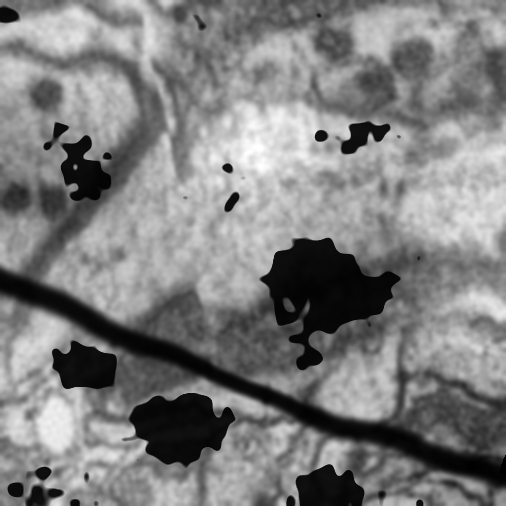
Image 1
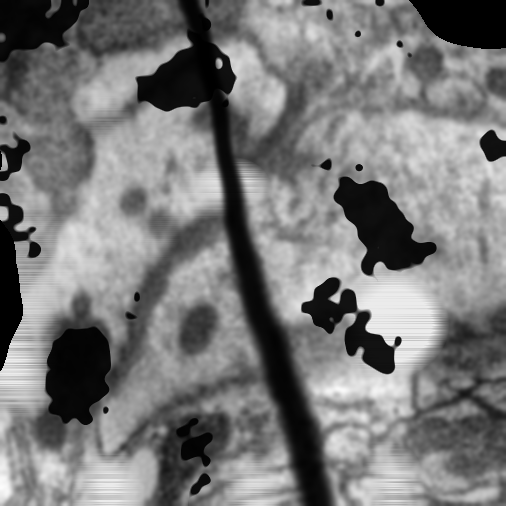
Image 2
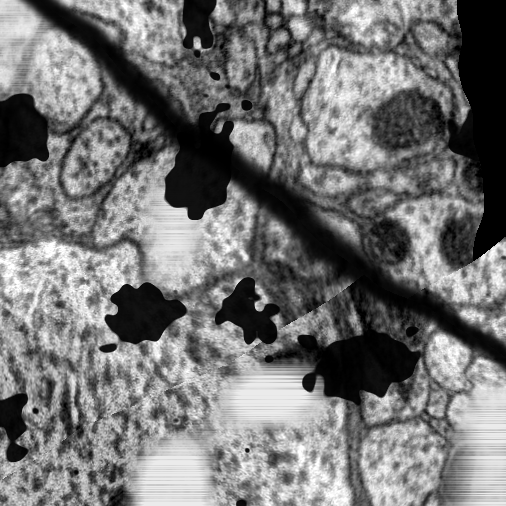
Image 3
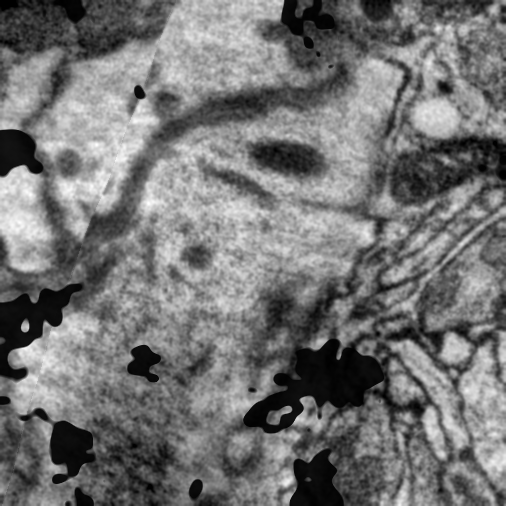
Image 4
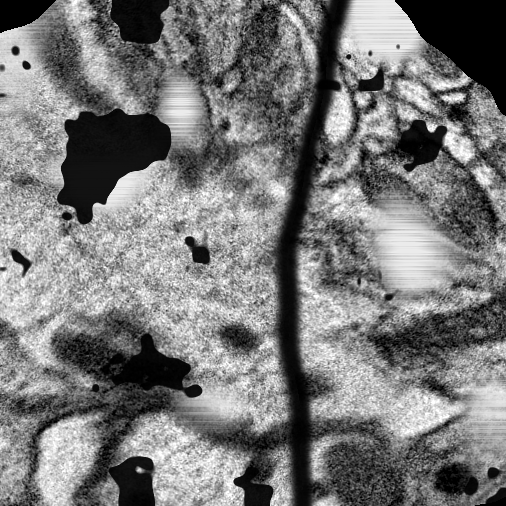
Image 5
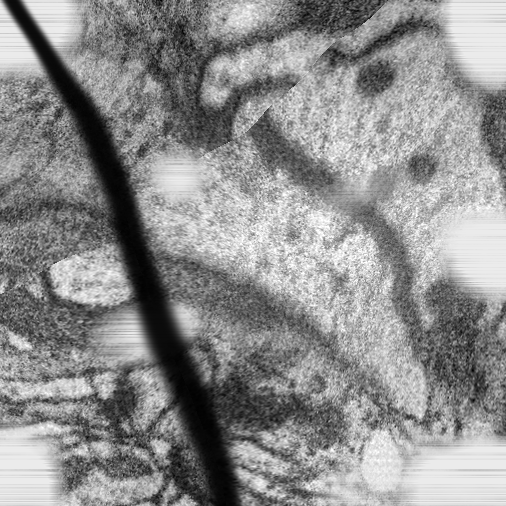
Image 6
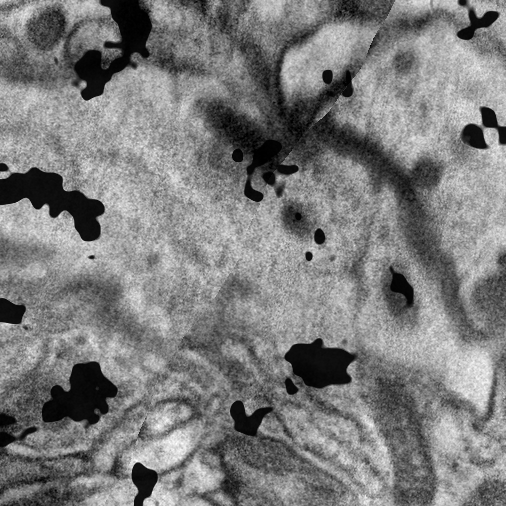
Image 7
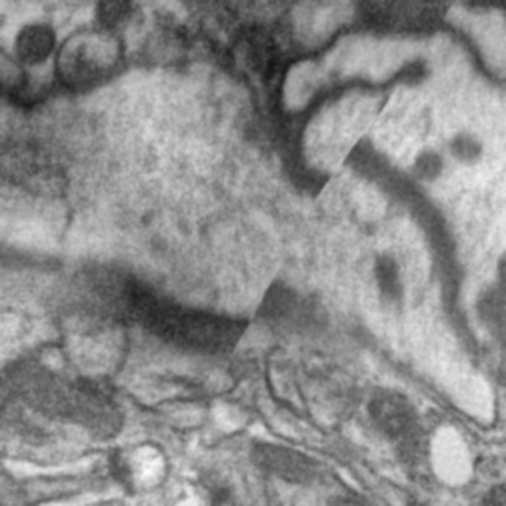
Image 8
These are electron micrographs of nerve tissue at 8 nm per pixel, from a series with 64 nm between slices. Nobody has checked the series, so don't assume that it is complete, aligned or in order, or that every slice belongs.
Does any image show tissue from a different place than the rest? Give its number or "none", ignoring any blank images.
3

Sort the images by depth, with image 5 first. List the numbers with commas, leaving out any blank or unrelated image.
5, 7, 4, 2, 8, 6, 1

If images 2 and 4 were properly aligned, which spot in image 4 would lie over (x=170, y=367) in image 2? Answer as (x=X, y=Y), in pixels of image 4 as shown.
(x=335, y=145)

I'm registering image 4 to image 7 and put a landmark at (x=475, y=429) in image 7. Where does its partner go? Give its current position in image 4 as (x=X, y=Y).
(x=421, y=83)

